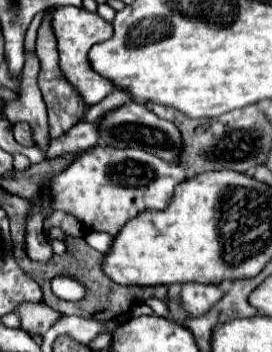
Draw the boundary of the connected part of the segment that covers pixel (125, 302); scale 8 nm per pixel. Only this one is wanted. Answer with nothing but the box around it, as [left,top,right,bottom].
[16,236,168,322]

